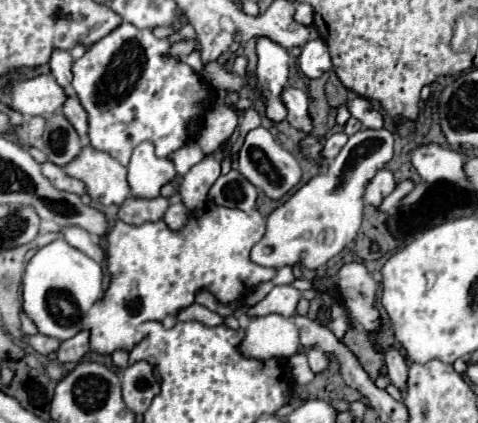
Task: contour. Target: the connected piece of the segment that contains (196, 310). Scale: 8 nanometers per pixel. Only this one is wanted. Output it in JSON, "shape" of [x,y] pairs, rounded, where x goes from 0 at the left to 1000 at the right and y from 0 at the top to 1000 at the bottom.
{"shape":[[[404,719],[404,723],[387,728],[370,752],[374,752],[379,761],[408,757],[408,761],[421,761],[425,771],[437,771],[437,775],[446,775],[446,771],[467,771],[467,766],[471,766],[471,757],[467,757],[458,742],[441,738],[437,728],[421,723],[421,719]]]}

